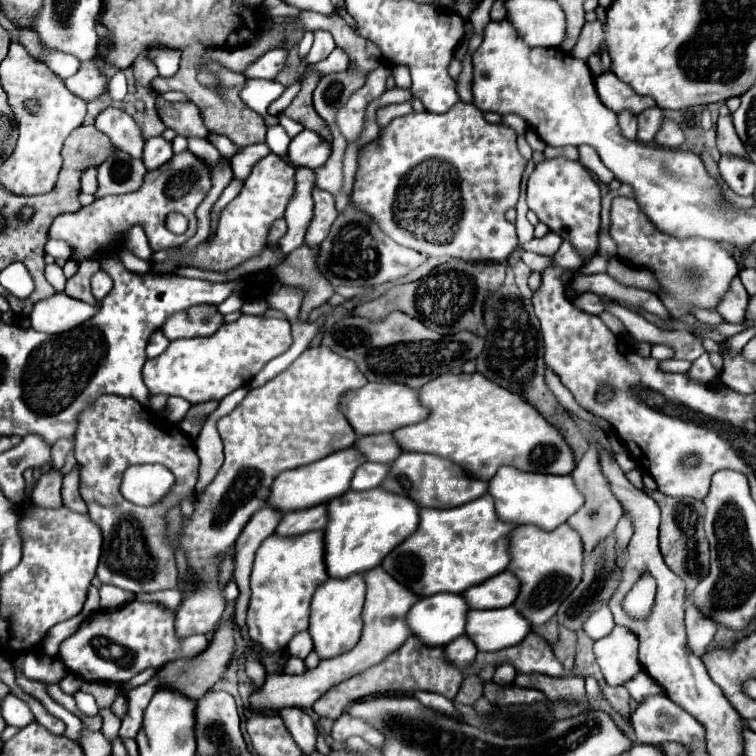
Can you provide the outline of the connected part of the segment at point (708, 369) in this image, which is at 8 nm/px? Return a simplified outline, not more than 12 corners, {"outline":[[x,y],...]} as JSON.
{"outline":[[708,355],[692,363],[688,377],[694,383],[708,385],[718,371]]}

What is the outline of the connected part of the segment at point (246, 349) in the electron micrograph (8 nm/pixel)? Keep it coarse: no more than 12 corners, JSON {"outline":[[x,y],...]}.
{"outline":[[240,315],[144,363],[152,395],[220,401],[292,335]]}

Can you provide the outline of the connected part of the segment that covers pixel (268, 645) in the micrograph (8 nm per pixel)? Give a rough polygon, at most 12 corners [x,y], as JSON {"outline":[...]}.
{"outline":[[322,531],[270,535],[250,575],[248,629],[278,653],[308,629],[328,579]]}

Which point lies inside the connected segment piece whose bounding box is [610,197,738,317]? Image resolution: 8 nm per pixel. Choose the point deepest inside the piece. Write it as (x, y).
(696, 271)

